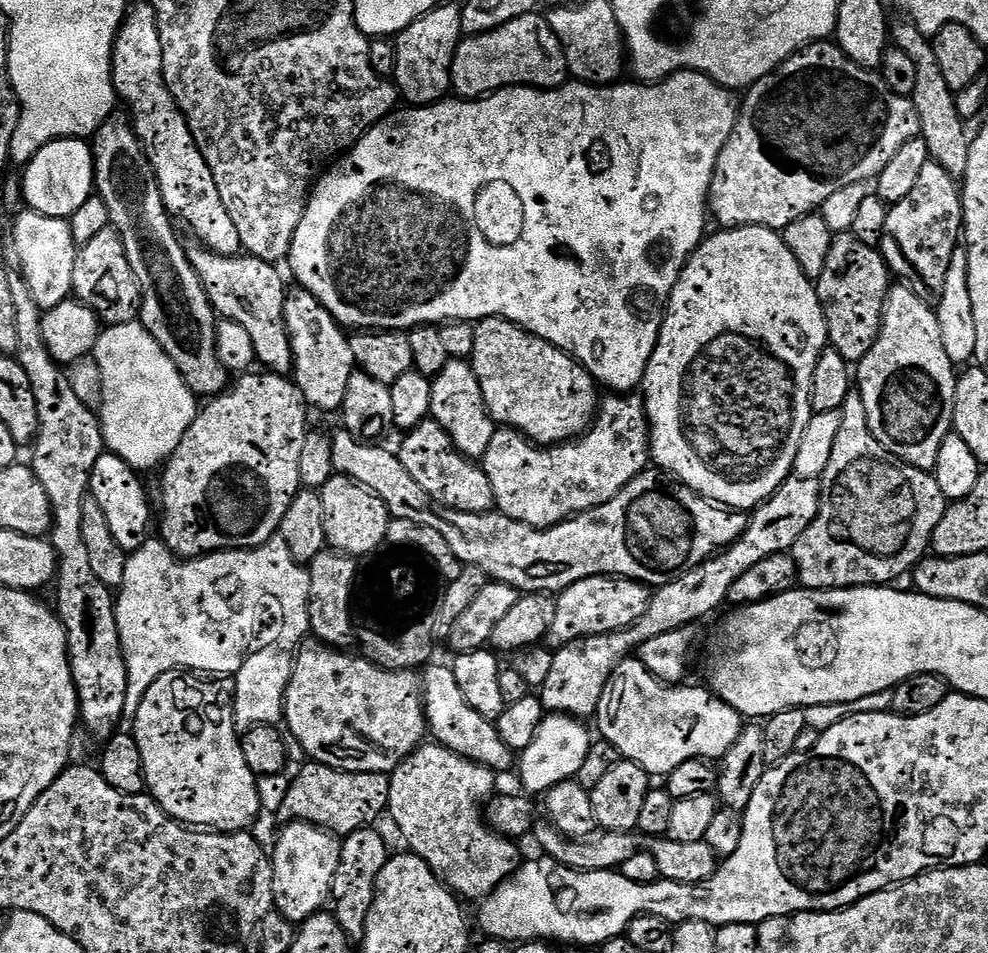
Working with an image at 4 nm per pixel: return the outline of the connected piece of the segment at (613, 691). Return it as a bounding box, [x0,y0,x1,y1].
[594,658,745,777]

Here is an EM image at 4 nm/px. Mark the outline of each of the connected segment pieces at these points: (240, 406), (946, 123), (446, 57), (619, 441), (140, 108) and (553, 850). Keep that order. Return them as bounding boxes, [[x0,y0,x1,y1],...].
[[158,370,310,560],[890,22,970,178],[394,3,462,105],[482,394,649,529],[112,2,241,256],[535,822,718,884]]

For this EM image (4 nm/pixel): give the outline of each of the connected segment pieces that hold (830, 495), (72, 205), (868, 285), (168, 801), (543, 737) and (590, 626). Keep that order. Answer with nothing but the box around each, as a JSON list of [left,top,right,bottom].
[[790,391,946,588],[22,138,94,218],[815,232,888,362],[130,670,260,832],[518,715,594,794],[546,576,652,650]]

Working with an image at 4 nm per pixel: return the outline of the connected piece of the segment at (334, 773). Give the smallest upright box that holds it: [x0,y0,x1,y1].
[280,762,392,838]

